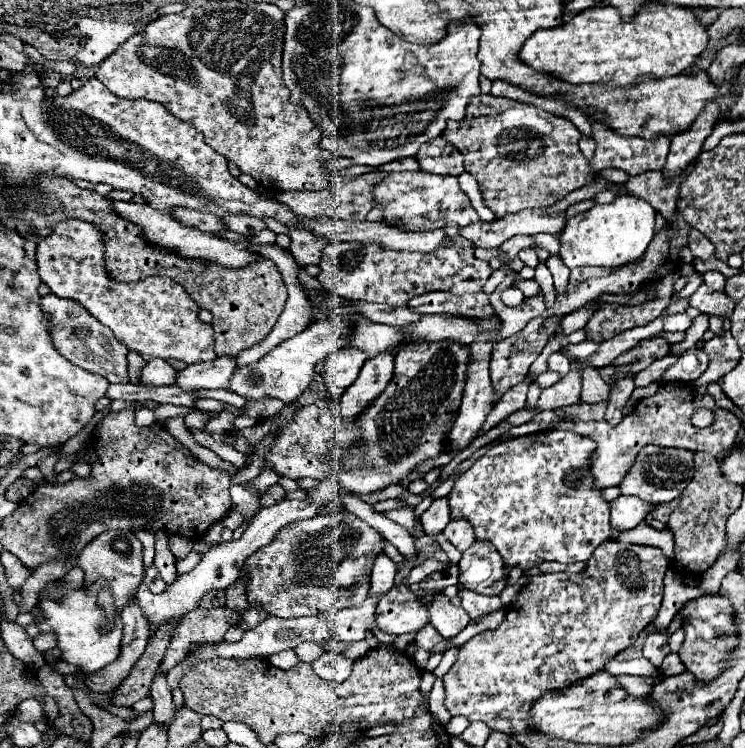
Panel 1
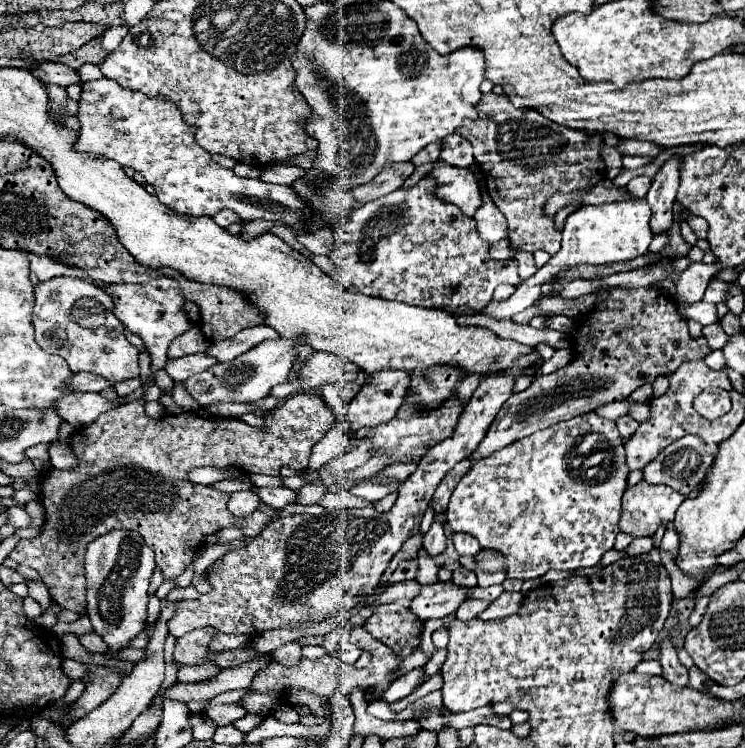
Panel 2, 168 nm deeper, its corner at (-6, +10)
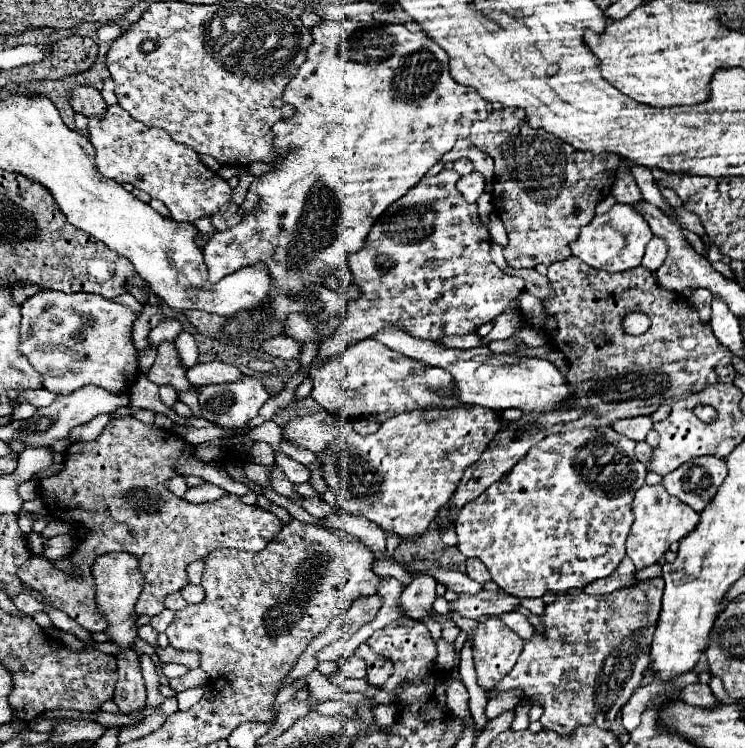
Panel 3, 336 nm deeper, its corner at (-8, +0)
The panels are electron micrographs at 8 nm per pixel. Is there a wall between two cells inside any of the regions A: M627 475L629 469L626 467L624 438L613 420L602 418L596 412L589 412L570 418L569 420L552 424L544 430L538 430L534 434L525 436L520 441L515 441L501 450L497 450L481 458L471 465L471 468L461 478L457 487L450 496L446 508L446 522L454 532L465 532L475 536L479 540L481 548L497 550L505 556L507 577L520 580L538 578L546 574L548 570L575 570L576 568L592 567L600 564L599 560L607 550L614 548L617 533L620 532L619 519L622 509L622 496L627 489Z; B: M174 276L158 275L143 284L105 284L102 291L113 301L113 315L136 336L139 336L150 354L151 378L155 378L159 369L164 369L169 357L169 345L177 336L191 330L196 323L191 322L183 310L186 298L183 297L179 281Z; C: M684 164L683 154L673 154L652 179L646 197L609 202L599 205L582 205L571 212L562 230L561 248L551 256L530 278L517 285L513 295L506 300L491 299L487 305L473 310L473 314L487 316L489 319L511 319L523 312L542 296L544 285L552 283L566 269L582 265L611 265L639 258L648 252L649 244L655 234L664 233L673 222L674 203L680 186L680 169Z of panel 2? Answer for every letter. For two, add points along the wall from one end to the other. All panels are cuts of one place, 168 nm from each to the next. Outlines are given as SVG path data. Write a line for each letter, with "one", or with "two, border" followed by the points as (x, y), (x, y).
A: one
B: one
C: two, border (646, 197), (651, 213), (649, 225), (653, 235)

